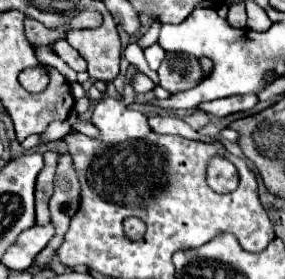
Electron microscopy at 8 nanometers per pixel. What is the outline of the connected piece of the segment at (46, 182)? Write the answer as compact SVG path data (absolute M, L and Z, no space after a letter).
M49 150L45 152L45 166L37 176L35 184L35 206L37 206L37 224L49 224L49 208L47 202L53 196L53 176L55 176L55 166L57 166L59 152Z

